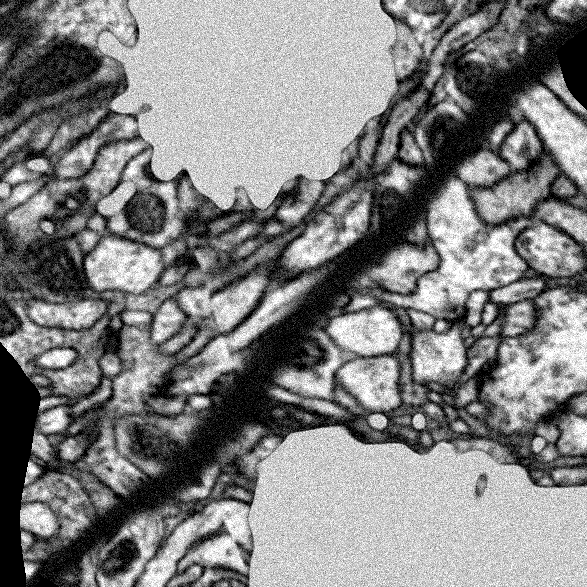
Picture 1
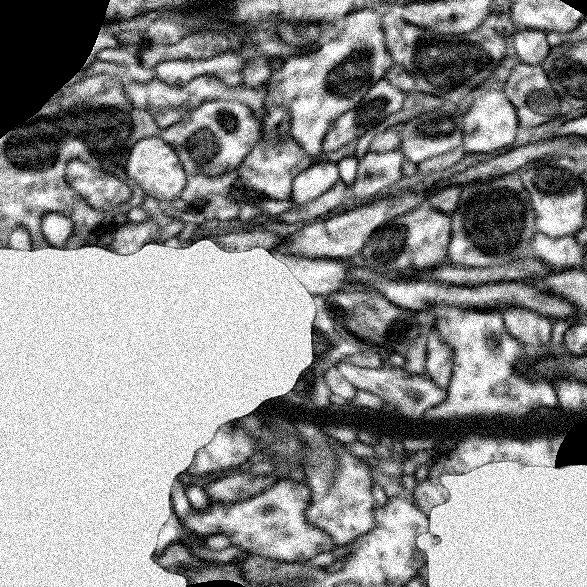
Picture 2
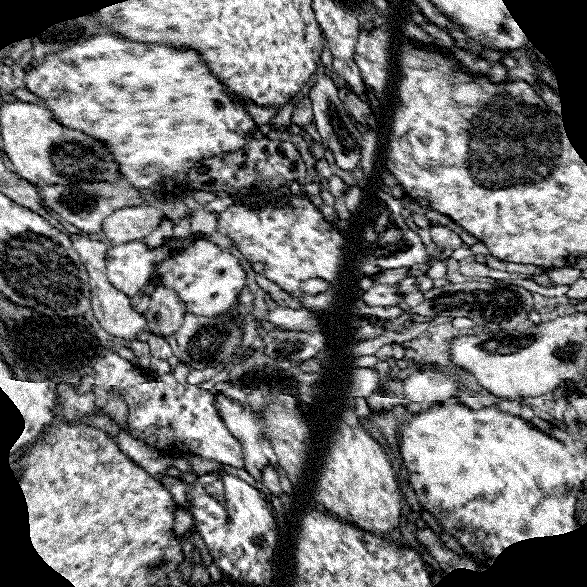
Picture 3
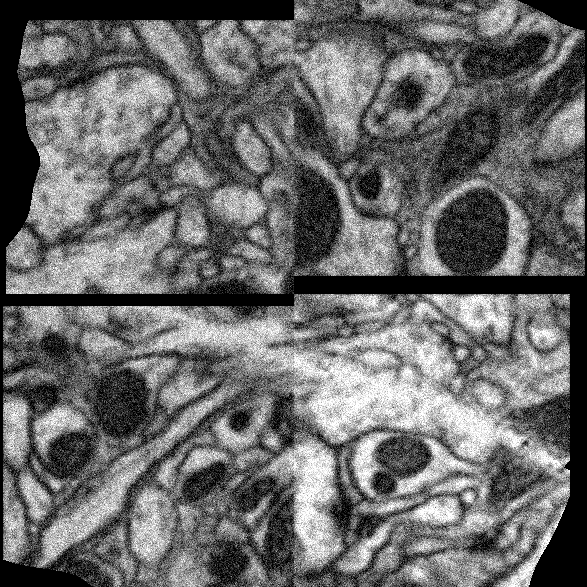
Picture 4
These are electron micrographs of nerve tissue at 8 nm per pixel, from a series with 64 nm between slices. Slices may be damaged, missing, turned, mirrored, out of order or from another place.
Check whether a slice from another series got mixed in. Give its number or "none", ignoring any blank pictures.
3

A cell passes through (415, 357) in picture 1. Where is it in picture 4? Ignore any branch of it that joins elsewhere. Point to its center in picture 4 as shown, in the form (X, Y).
(188, 170)

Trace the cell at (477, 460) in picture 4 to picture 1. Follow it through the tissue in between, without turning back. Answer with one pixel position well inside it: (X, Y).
(113, 265)

